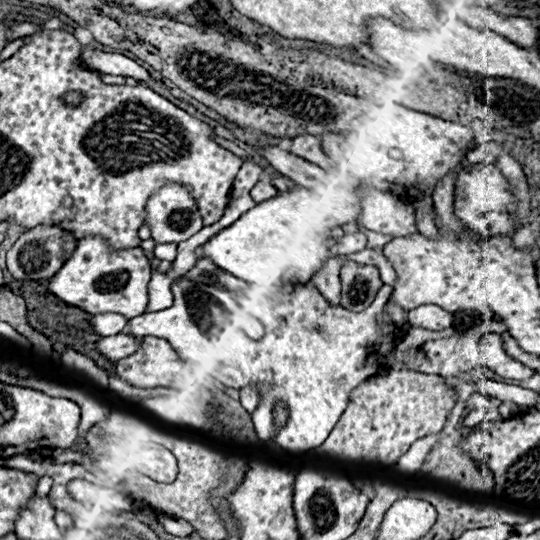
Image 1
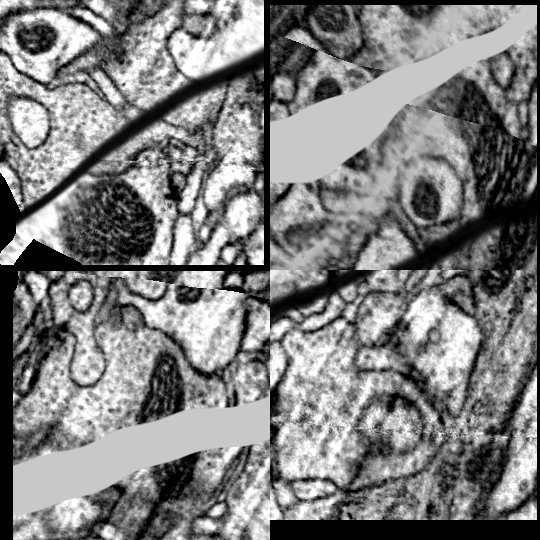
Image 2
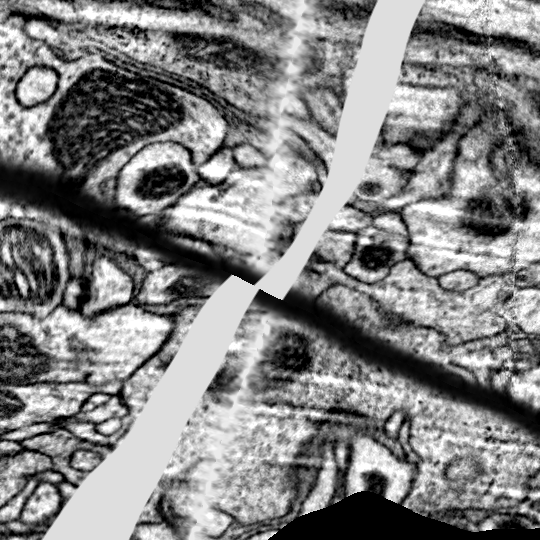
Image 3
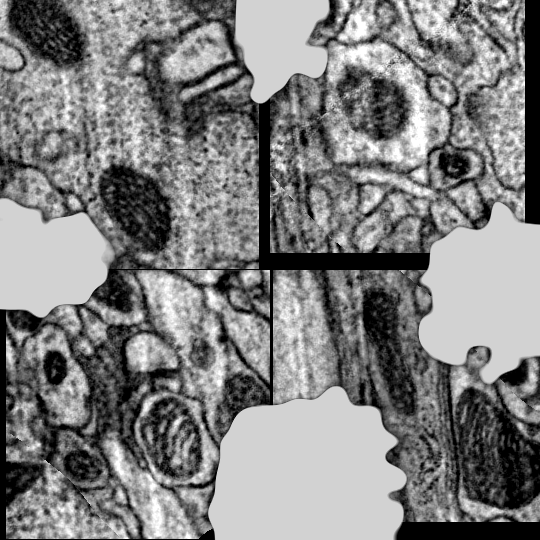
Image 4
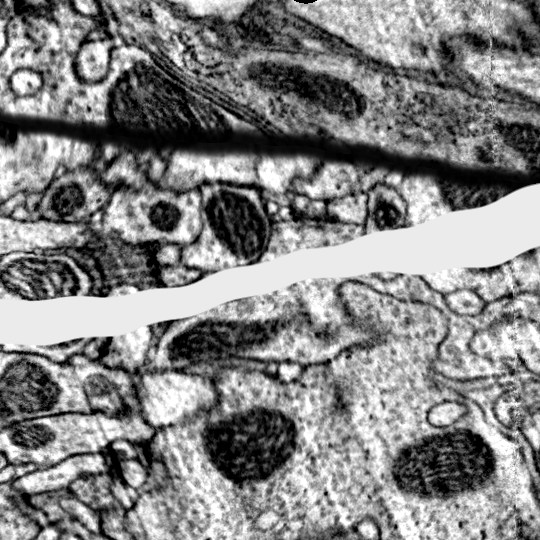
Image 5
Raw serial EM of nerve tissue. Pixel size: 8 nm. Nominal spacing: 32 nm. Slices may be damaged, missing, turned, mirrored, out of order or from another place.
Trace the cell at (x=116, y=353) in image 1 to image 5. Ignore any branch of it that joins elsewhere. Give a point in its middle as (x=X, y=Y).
(x=171, y=277)

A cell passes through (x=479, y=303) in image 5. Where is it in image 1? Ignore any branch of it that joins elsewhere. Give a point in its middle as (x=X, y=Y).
(x=433, y=318)

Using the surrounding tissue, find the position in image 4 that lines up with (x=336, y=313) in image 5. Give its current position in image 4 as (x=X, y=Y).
(x=0, y=189)

